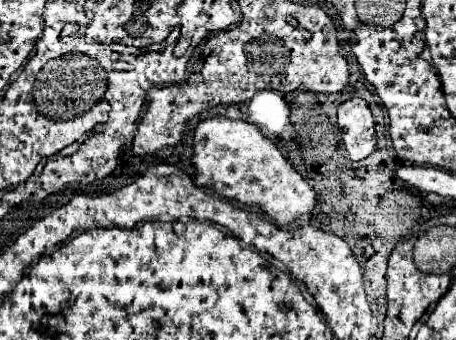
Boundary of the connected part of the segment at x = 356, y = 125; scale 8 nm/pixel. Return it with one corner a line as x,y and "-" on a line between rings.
354,97
338,107
338,125
342,131
344,145
352,161
368,157
376,149
374,119
364,99

